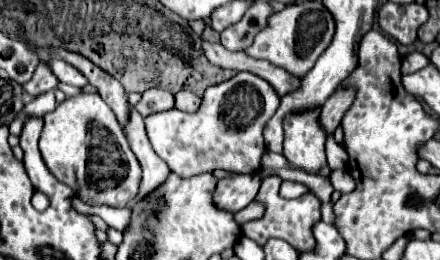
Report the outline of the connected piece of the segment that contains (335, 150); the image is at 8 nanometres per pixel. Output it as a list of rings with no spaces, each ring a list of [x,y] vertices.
[[[332,136],[326,140],[326,156],[328,156],[328,166],[330,166],[332,170],[336,170],[336,168],[344,168],[344,166],[346,166],[348,156],[346,156],[344,148],[338,146],[338,144],[334,142]]]

